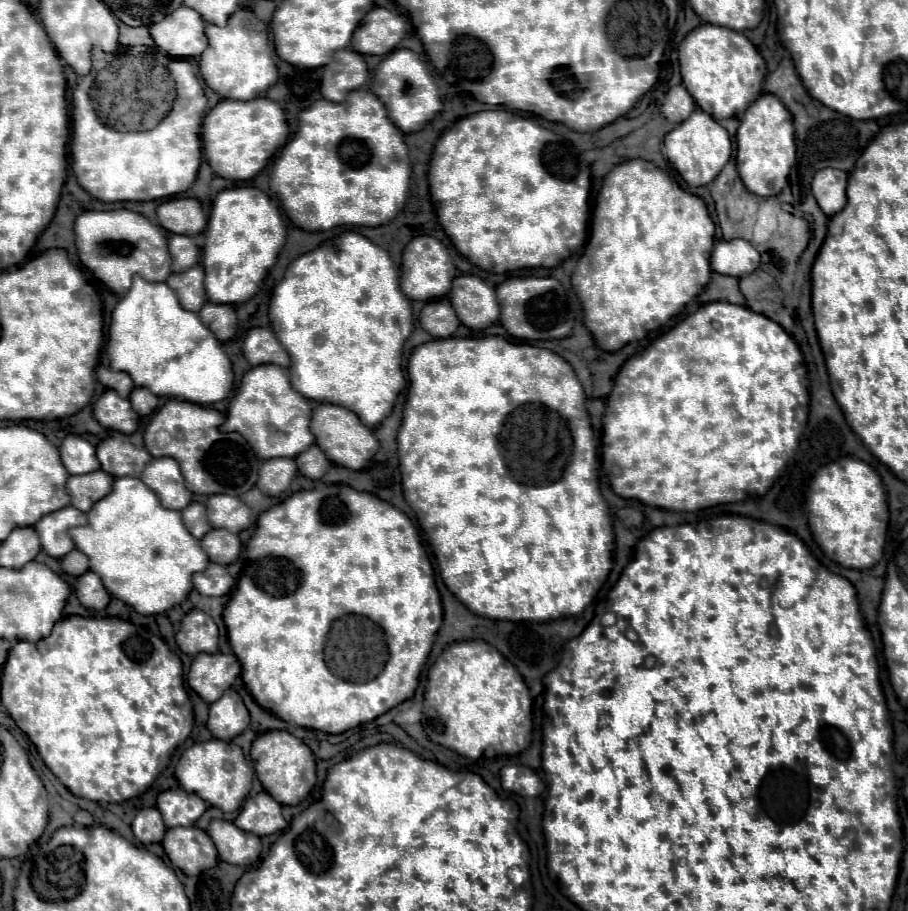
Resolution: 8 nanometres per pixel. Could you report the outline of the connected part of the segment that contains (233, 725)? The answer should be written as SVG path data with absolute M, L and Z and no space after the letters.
M229 689L209 707L209 731L223 741L231 741L249 725L249 711L237 691Z

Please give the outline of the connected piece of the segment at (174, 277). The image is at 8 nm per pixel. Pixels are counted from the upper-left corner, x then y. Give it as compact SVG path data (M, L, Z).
M193 265L183 273L171 273L165 283L177 293L181 305L187 311L197 313L207 301L203 279L205 279L205 271L201 271L201 265Z

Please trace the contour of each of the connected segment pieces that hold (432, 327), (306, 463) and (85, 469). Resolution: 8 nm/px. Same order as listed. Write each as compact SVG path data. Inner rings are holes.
M431 301L423 307L419 323L427 333L435 337L449 337L457 331L461 321L457 319L453 307L449 307L449 301Z
M313 445L313 447L309 447L309 451L303 451L301 455L297 455L295 461L297 461L299 471L309 479L321 479L323 473L331 465L329 459L325 459L325 453L317 445Z
M67 435L59 447L61 461L69 475L83 475L99 469L95 447L79 435Z

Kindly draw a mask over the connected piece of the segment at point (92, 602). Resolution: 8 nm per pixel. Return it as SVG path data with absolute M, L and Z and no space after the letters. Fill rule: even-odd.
M87 571L85 575L81 575L77 579L75 593L77 593L79 603L87 609L99 609L101 611L107 607L107 603L111 599L111 595L105 591L105 587L101 583L101 577L93 571Z

